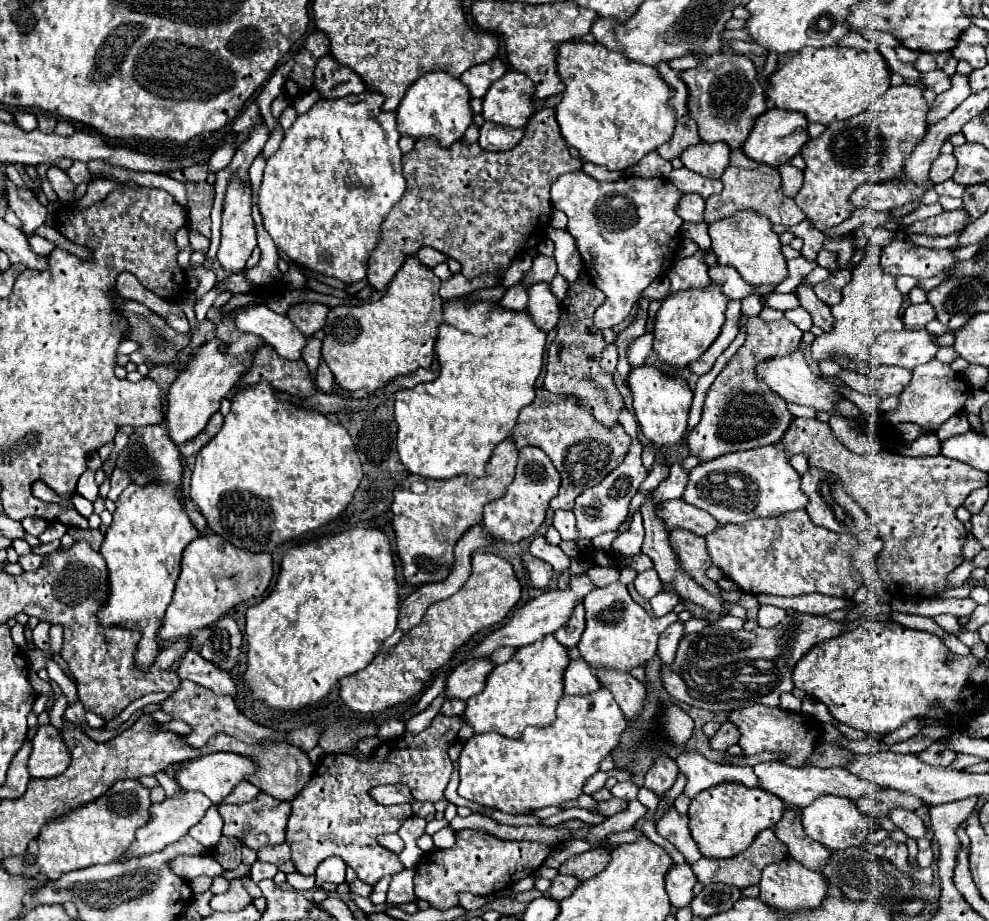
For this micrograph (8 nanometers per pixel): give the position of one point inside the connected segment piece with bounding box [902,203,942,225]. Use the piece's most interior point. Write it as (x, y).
(923, 211)

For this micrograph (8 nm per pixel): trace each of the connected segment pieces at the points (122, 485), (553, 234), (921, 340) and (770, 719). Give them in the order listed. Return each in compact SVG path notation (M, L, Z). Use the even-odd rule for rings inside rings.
M114 469L112 477L110 477L110 493L108 493L108 499L112 501L118 501L120 493L130 485L130 479L126 477L126 473L122 473L120 469Z
M552 227L548 229L548 237L556 245L554 259L558 263L558 273L566 279L566 283L570 287L578 281L578 273L580 273L580 267L582 267L582 259L580 259L576 245L574 245L574 239L570 237L568 231L552 229Z
M902 329L898 333L882 333L876 339L872 349L874 361L872 367L878 365L898 365L906 369L914 369L936 357L940 345L936 343L936 335L928 331L910 331Z
M750 705L744 709L736 709L728 715L728 721L732 721L740 729L740 741L738 745L742 747L744 755L758 755L764 751L784 755L780 757L782 763L790 767L806 767L808 759L818 747L820 735L822 735L822 725L818 719L810 717L804 713L792 713L784 711L780 707L766 707L766 705Z

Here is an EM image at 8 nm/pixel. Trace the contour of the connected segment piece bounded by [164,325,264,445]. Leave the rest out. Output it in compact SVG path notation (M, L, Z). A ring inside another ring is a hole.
M218 325L216 327L216 337L210 339L202 349L198 349L198 357L190 361L190 369L184 369L176 381L170 385L166 401L166 415L164 423L168 429L170 439L176 445L184 445L186 441L194 439L198 433L204 431L208 419L218 411L220 401L226 397L226 393L236 385L236 381L242 377L246 371L246 361L250 361L250 353L258 349L264 341L260 337L254 337L250 333L238 333L234 325ZM218 341L226 341L230 345L230 353L220 353L218 351Z

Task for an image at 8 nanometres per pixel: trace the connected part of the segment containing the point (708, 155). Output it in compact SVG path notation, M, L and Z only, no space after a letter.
M700 141L698 145L686 149L680 155L680 159L684 167L688 167L690 171L696 171L704 177L720 179L720 173L728 167L728 155L730 155L730 147L724 141L720 143Z

